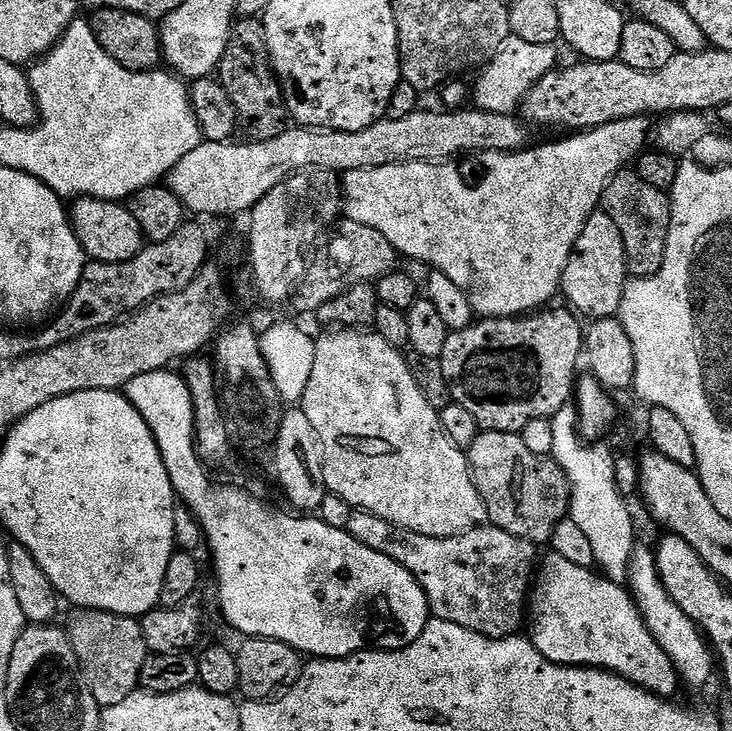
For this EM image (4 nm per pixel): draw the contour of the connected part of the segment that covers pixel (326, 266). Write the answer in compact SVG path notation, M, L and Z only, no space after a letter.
M345 219L339 228L340 233L329 242L324 257L317 264L315 261L304 273L303 280L296 285L294 305L300 312L319 313L320 308L330 302L330 298L338 298L338 294L348 291L355 284L375 282L386 274L397 271L396 248L390 246L390 242L386 242L386 238L382 238L378 230L349 219Z

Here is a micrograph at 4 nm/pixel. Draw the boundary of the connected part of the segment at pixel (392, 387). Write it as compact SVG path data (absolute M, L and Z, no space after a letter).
M336 330L333 336L322 339L316 345L316 365L310 376L310 382L304 391L302 401L303 410L319 438L324 443L324 484L331 495L342 498L346 503L360 512L370 512L378 518L386 518L399 528L410 530L414 534L422 534L430 538L450 538L460 536L472 528L479 528L488 524L488 511L484 500L478 494L476 483L472 481L472 467L468 465L465 449L459 448L446 434L440 421L440 412L422 398L422 390L418 390L418 382L412 373L412 364L404 361L405 353L399 348L390 346L386 338L382 338L375 330Z

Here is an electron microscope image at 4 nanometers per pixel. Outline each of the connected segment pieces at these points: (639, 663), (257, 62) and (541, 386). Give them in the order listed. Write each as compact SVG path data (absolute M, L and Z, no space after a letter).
M548 554L545 560L543 557L530 592L530 628L531 624L532 645L550 662L573 668L603 668L661 698L675 697L675 692L682 688L680 673L656 640L655 631L632 599L631 591L608 580L599 571L574 566L574 562L566 562L566 558L555 554Z
M237 19L226 46L226 54L222 54L220 59L218 81L229 95L243 127L248 127L248 132L252 135L249 137L253 141L278 138L278 134L289 127L288 103L284 101L284 91L280 89L276 71L272 69L263 19Z
M556 308L553 312L540 310L518 317L480 318L469 328L449 331L446 350L442 350L439 358L442 372L452 386L453 401L466 406L483 431L520 434L535 419L551 420L563 407L573 403L578 388L576 367L582 364L585 329L582 324L580 328L581 321L564 308Z

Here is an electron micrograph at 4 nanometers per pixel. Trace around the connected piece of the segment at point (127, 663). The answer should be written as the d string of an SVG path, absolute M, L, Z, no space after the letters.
M77 609L66 631L88 688L101 709L124 702L139 689L142 666L150 658L143 625L135 618L96 611Z

